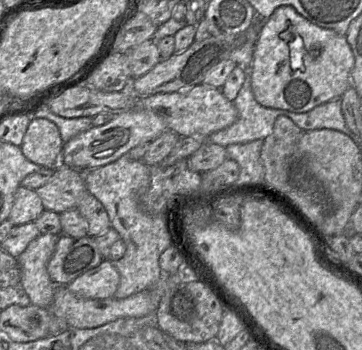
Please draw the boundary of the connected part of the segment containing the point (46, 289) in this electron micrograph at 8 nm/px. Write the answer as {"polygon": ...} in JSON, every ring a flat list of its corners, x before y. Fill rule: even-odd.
{"polygon":[[40,234,16,258,20,267,21,281,32,305,50,308,56,285,47,272,59,235]]}

